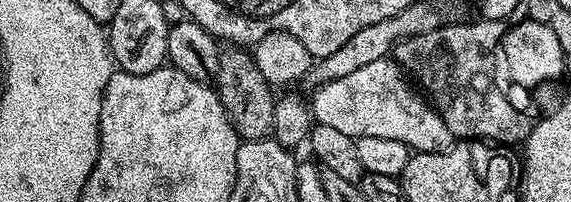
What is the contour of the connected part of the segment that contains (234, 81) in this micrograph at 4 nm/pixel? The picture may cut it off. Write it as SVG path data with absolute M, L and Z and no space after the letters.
M227 44L220 49L219 67L213 86L222 95L223 106L242 141L252 142L274 135L275 98L267 95L272 93L273 87L265 80L265 76L261 76L261 72L257 72L254 57L244 47Z

